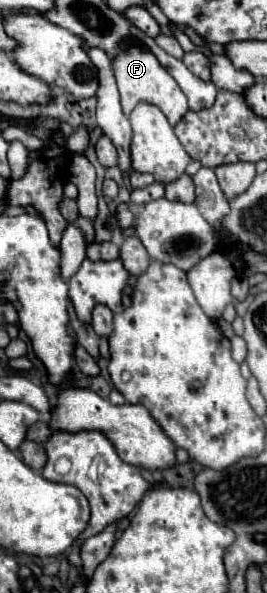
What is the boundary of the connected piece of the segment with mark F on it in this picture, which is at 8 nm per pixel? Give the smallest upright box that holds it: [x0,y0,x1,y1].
[112,39,188,125]

